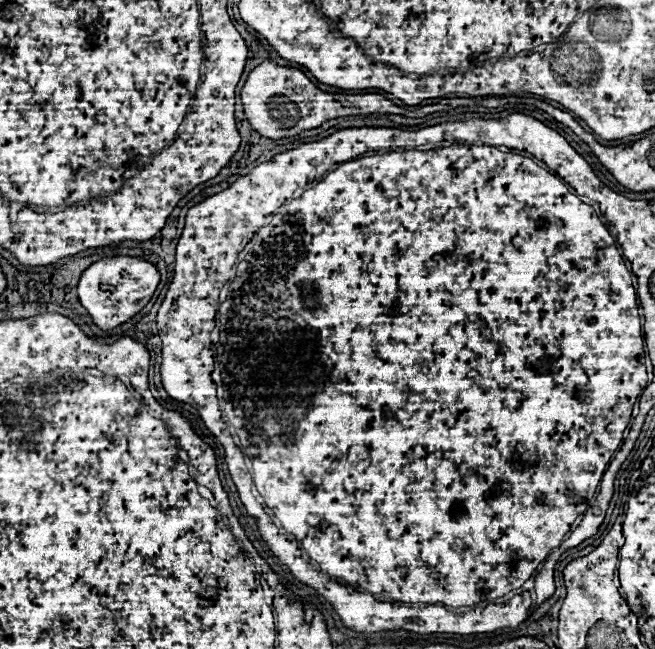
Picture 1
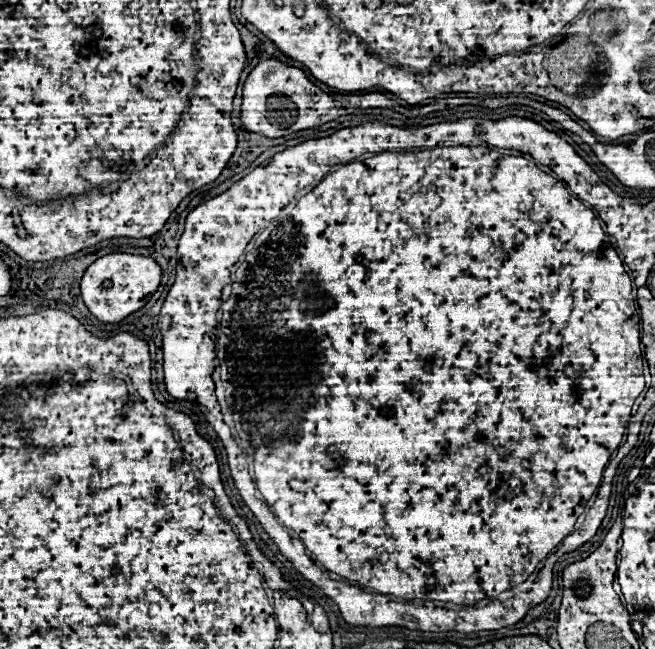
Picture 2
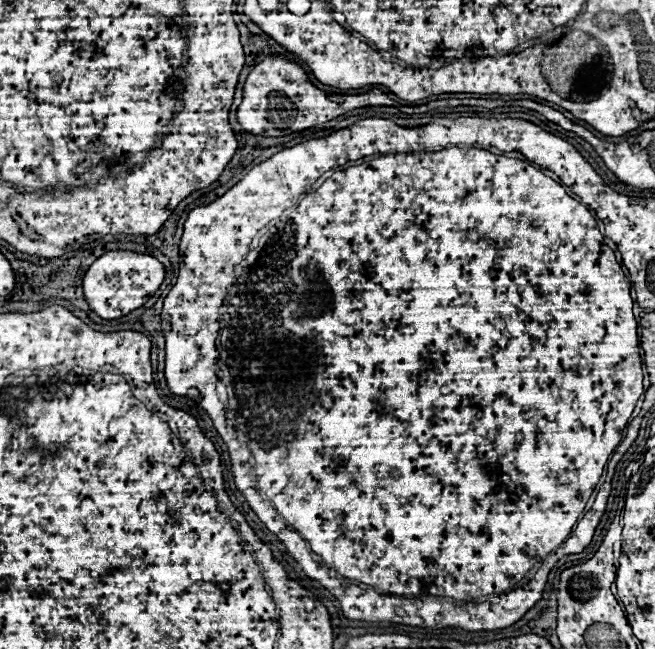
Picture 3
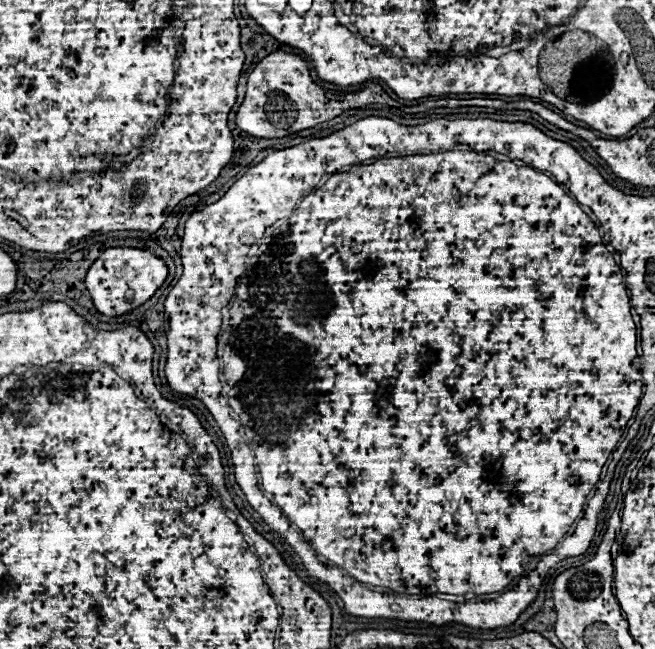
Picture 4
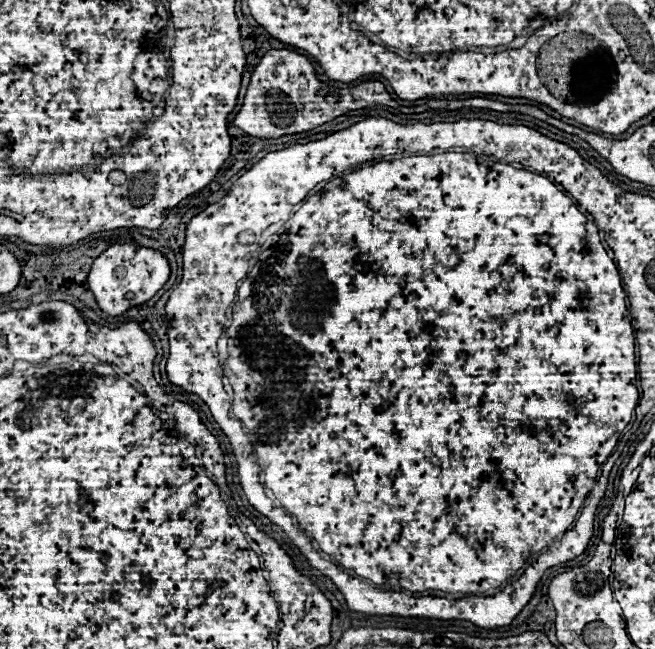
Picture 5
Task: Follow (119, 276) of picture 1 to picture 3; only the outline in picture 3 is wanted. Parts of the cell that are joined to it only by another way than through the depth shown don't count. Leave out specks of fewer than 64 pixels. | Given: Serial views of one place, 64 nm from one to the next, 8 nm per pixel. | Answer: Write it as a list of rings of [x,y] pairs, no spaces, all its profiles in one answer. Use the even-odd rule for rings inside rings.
[[[110,250],[102,254],[84,274],[84,298],[90,308],[104,320],[116,320],[132,310],[140,308],[162,284],[164,266],[146,254],[128,252],[128,250]]]

